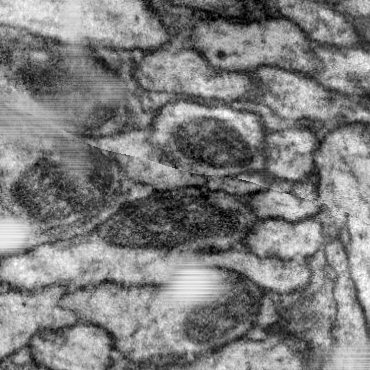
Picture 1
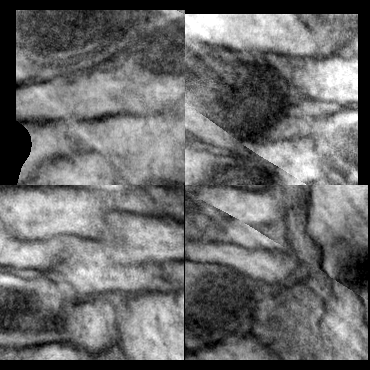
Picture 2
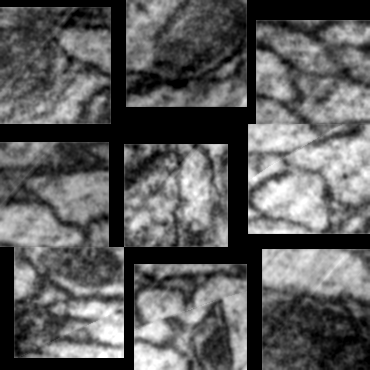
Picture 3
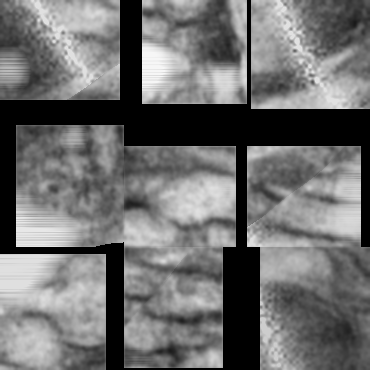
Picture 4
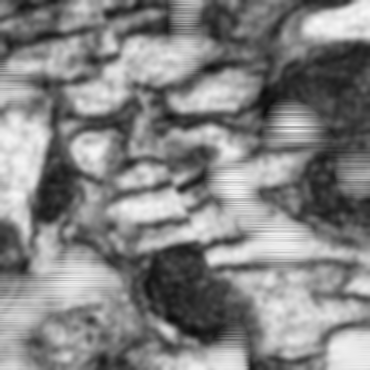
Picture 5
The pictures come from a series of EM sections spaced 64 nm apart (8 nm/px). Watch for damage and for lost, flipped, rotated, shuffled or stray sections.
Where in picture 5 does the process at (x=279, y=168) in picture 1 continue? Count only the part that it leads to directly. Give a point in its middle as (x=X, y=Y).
(x=98, y=154)

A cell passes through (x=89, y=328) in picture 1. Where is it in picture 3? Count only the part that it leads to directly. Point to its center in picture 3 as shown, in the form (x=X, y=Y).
(x=301, y=198)

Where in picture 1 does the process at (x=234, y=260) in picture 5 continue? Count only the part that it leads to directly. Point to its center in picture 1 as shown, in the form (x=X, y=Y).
(x=282, y=276)

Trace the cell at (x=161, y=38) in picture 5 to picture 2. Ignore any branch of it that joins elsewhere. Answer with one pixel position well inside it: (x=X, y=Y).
(x=27, y=213)

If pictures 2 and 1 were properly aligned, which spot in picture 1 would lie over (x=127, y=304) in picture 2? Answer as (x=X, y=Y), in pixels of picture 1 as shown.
(x=316, y=134)

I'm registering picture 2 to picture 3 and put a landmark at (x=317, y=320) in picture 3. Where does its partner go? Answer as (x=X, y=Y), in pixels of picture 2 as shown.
(x=223, y=67)

